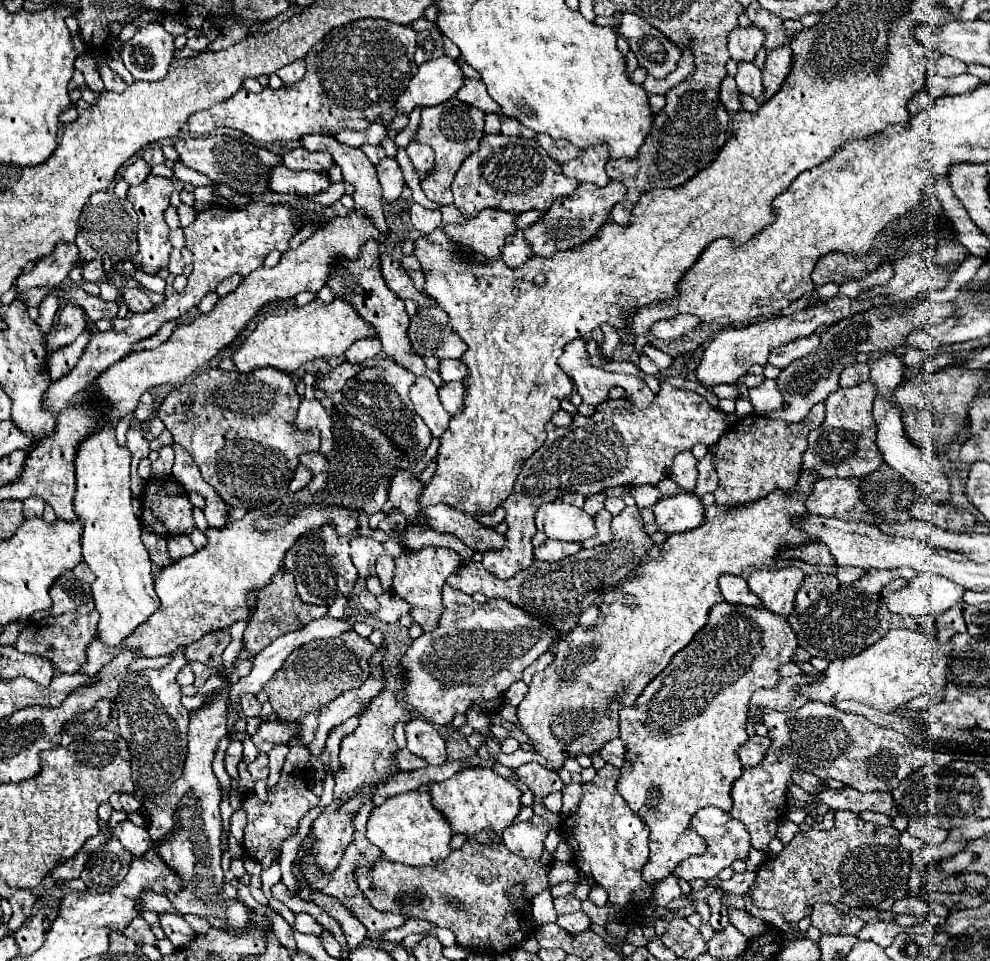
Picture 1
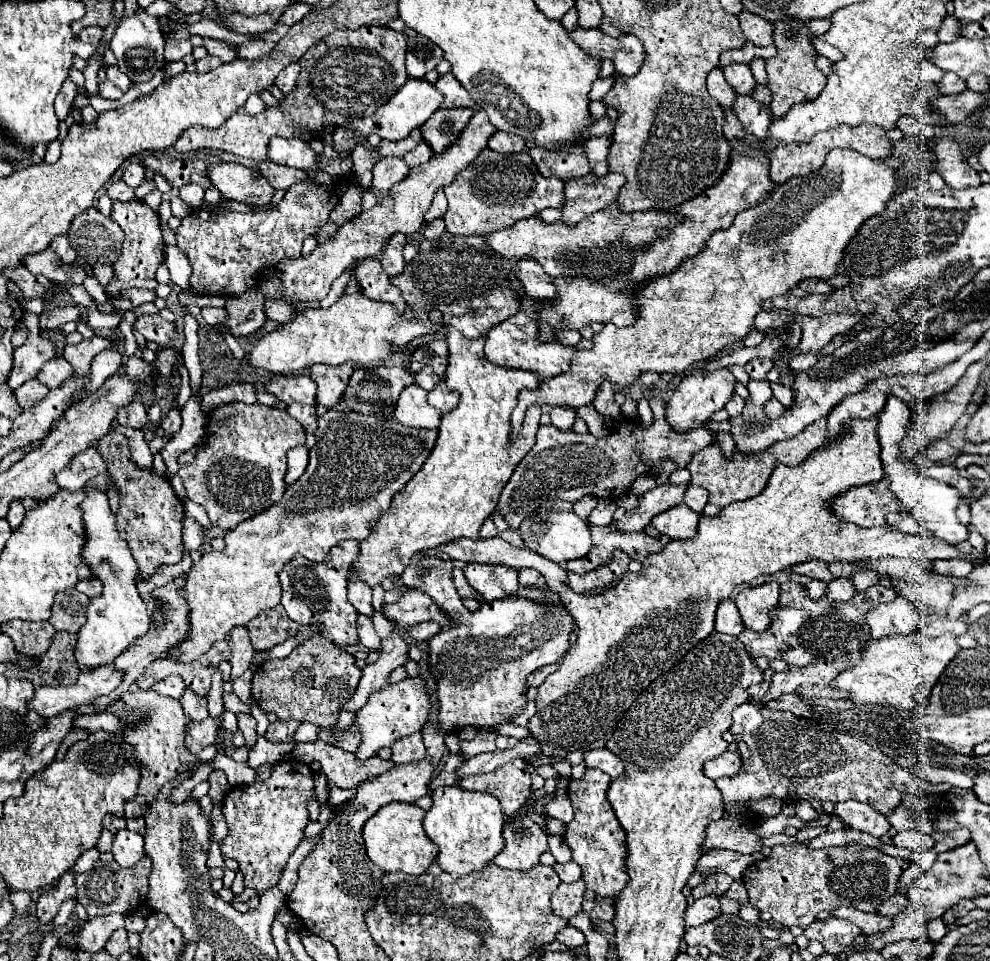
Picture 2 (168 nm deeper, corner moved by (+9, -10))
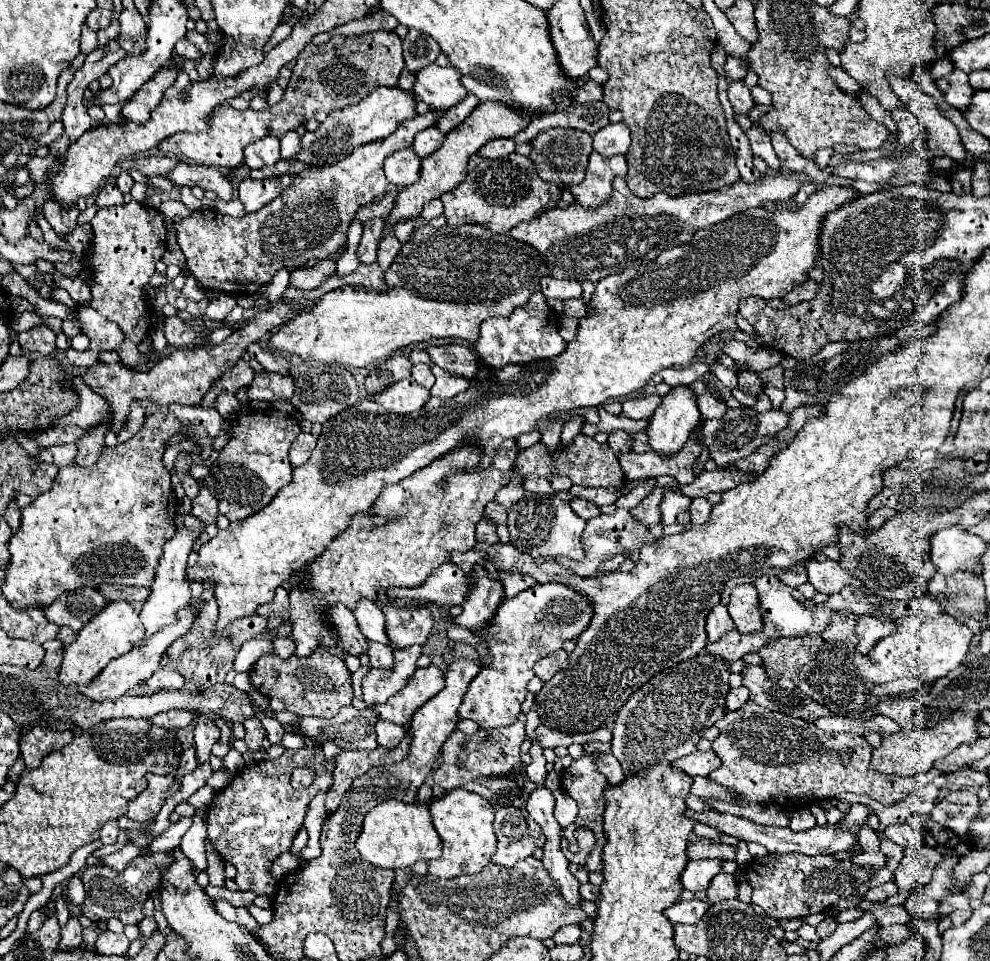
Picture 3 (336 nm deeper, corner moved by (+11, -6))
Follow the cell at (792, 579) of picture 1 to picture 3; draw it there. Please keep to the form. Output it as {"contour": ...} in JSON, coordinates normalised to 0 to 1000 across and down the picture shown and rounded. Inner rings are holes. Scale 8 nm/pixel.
{"contour":[[[748,608],[740,612],[734,635],[746,658],[765,658],[771,653],[767,622],[763,612],[759,612],[759,608]]]}

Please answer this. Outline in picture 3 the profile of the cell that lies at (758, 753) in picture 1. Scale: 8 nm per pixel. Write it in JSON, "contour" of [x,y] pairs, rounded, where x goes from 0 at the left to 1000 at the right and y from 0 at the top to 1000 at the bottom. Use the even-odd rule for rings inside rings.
{"contour":[[[704,780],[704,783],[696,785],[696,787],[690,787],[690,789],[682,791],[678,797],[688,801],[688,803],[692,803],[698,810],[700,807],[716,807],[716,803],[726,799],[726,789],[720,787],[718,780],[716,783]]]}

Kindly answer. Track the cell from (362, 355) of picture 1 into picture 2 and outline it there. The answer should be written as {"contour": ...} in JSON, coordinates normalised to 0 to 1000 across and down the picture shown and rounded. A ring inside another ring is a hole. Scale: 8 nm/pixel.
{"contour":[[[353,377],[353,379],[342,379],[342,381],[318,379],[316,385],[312,385],[312,389],[314,389],[314,387],[316,387],[314,393],[320,398],[320,416],[322,416],[322,420],[334,425],[334,422],[346,412],[348,404],[351,404],[351,398],[353,398],[353,391],[357,389],[357,379],[355,379],[355,377]]]}

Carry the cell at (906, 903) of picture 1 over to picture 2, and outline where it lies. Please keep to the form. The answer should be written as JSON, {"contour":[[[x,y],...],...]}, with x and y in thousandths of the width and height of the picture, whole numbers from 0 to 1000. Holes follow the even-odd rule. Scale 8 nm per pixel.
{"contour":[[[904,930],[902,934],[894,937],[894,941],[890,941],[890,945],[886,945],[886,949],[892,951],[892,953],[900,953],[902,955],[902,953],[910,951],[914,945],[916,945],[916,934],[910,932],[910,930]]]}

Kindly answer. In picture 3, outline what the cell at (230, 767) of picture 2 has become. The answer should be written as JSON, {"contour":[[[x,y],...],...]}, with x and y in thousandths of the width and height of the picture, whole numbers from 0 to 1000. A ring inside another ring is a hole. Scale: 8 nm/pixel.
{"contour":[[[148,805],[148,820],[138,830],[132,832],[126,849],[136,855],[157,853],[165,835],[179,822],[181,822],[181,814],[177,814],[175,807]]]}

